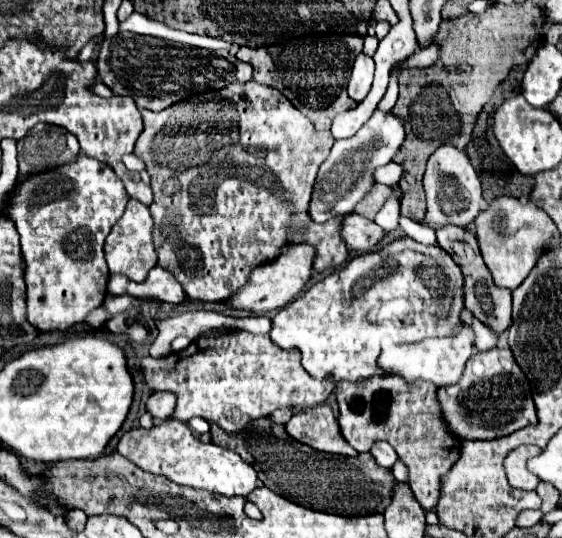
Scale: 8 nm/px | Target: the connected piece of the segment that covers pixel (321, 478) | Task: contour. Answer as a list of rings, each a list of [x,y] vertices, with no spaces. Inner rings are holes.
[[[270,418],[256,420],[246,432],[226,434],[216,428],[216,444],[240,454],[256,472],[260,482],[272,492],[312,510],[334,512],[340,516],[364,516],[384,512],[392,500],[392,472],[380,468],[372,454],[358,454],[356,458],[318,452],[288,436],[284,426],[272,424]]]

